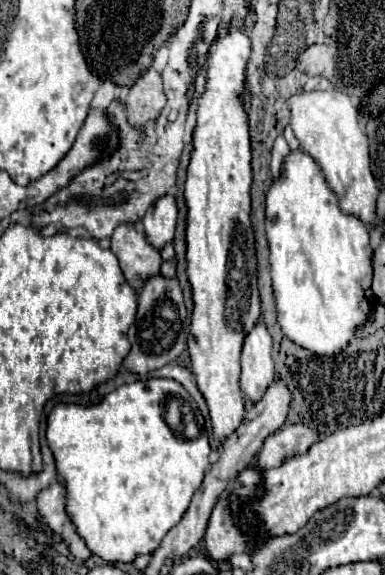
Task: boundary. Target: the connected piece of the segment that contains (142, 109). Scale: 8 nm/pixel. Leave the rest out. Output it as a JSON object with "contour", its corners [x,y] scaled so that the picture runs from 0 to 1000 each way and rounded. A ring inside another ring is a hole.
{"contour":[[[390,117],[338,151],[327,172],[332,210],[348,221],[369,221],[379,210],[405,207],[426,190],[426,183],[431,183],[431,169],[421,158],[421,134],[400,117]]]}

